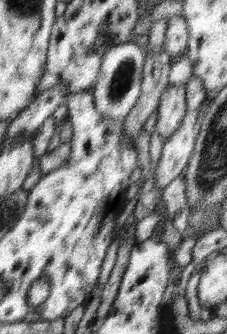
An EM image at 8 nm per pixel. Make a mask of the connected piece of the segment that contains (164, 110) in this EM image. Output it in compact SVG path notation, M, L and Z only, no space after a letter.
M170 85L161 96L155 121L155 132L168 140L186 114L186 91L184 85Z

